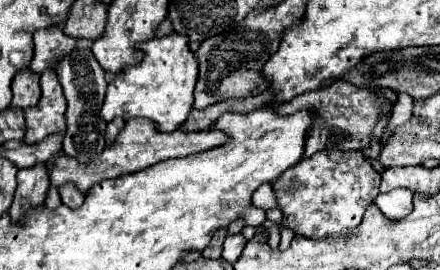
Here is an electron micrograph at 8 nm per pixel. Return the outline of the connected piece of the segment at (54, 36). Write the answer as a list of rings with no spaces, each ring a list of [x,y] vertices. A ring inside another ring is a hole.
[[[49,27],[47,31],[37,29],[33,39],[35,39],[35,55],[29,67],[35,73],[43,73],[47,67],[53,69],[57,65],[57,59],[65,57],[75,47],[75,39],[67,37],[61,27]]]

